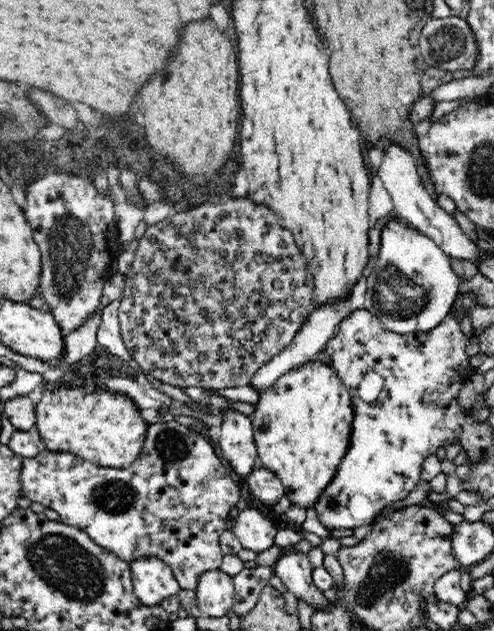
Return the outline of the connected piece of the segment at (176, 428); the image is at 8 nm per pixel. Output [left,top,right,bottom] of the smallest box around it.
[20,420,240,591]

